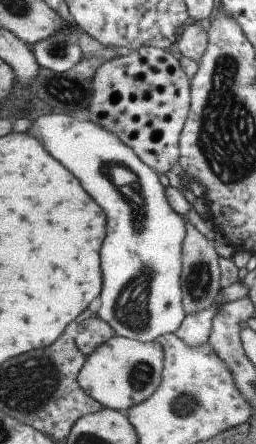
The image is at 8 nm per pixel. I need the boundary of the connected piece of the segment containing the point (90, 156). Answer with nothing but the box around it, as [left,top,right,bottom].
[27,110,186,342]

